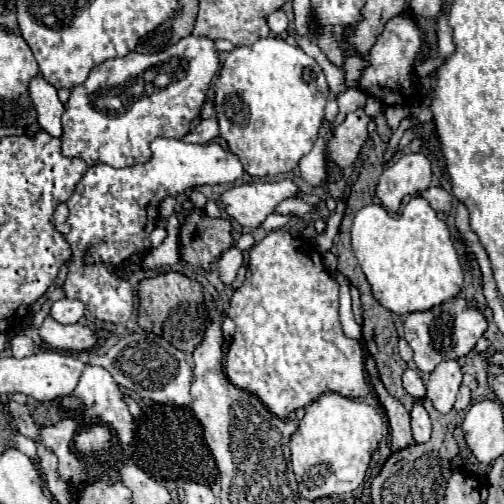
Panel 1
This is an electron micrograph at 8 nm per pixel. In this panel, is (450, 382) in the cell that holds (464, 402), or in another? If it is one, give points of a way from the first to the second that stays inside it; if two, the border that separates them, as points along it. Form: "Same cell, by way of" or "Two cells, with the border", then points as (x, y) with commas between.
Two cells, with the border (453, 409), (457, 393), (462, 385)

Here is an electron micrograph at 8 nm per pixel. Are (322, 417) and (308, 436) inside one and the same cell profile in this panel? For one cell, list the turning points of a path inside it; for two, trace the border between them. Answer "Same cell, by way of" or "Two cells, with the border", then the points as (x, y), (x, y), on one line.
Same cell, by way of (317, 427)

